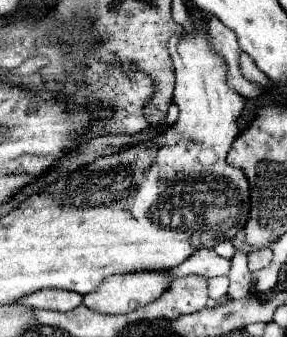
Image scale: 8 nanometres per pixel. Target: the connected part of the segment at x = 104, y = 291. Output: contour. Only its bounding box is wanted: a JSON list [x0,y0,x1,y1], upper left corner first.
[83,269,173,313]

